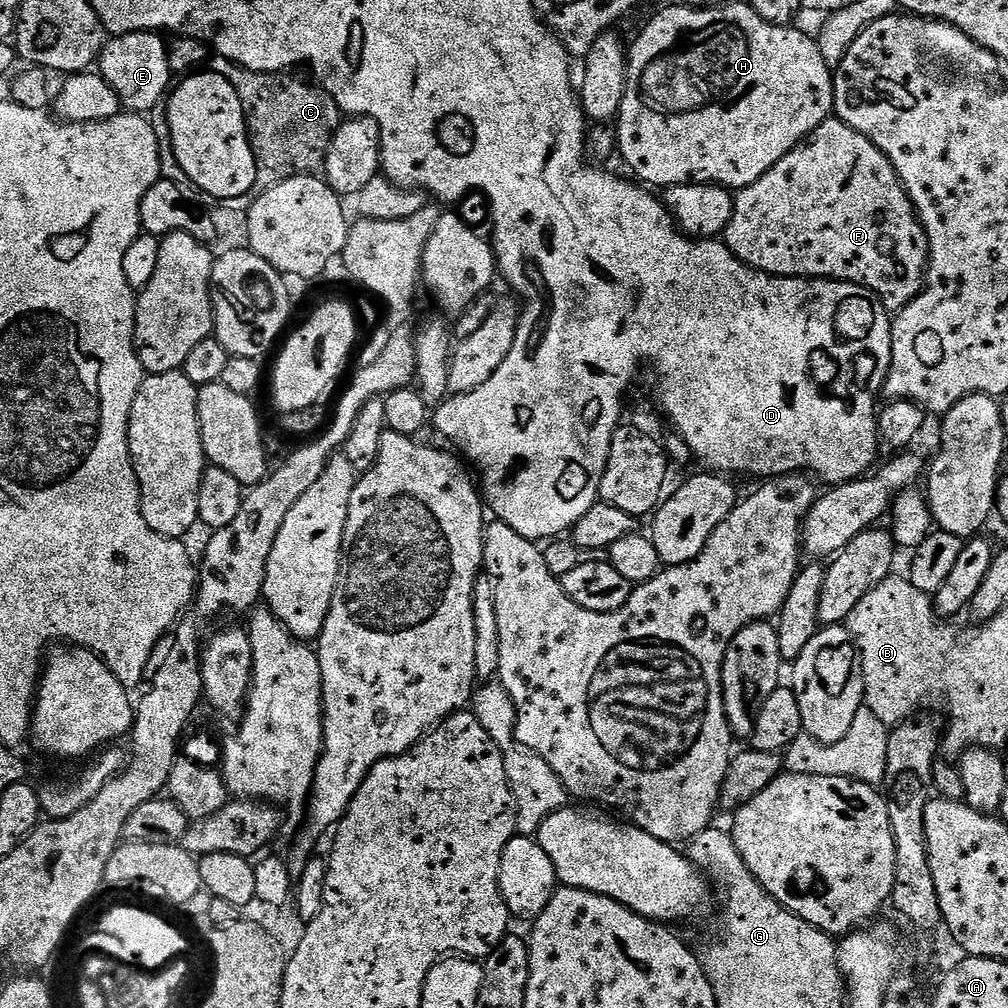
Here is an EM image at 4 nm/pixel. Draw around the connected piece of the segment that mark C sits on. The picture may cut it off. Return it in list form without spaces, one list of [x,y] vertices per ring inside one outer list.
[[[235,66],[227,69],[226,75],[232,81],[238,98],[242,98],[242,110],[248,123],[248,135],[252,141],[252,153],[256,159],[257,193],[270,190],[295,176],[310,176],[324,167],[332,139],[342,123],[340,107],[330,93],[315,83],[295,80],[295,75],[278,72],[251,72]]]

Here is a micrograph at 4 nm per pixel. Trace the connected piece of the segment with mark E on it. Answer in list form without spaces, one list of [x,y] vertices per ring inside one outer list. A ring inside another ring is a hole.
[[[127,32],[124,36],[112,36],[100,51],[98,72],[114,90],[121,105],[132,114],[152,114],[159,104],[161,107],[174,80],[165,37],[154,32]]]

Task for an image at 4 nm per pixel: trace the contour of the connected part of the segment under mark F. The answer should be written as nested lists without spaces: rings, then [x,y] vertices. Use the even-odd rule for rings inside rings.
[[[835,118],[824,120],[799,148],[786,154],[758,182],[735,193],[734,214],[722,239],[739,260],[752,268],[772,276],[845,280],[870,289],[892,314],[905,308],[924,289],[928,270],[928,239],[900,175],[874,142]]]

